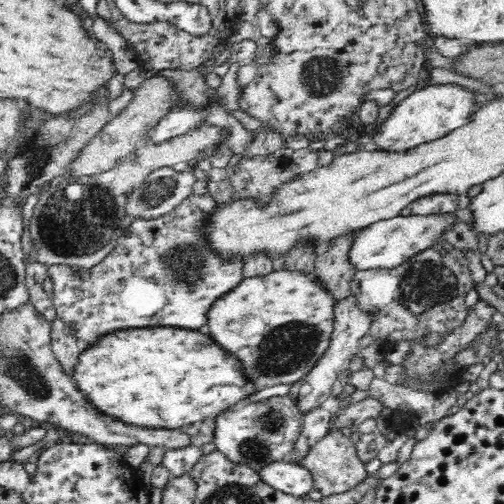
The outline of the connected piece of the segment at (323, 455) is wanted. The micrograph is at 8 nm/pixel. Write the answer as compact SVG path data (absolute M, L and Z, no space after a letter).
M329 431L316 446L312 446L310 454L300 462L312 473L316 481L316 490L322 496L331 494L342 494L347 490L352 490L356 485L363 482L369 476L365 469L365 464L359 459L355 451L355 444L350 441L345 432Z

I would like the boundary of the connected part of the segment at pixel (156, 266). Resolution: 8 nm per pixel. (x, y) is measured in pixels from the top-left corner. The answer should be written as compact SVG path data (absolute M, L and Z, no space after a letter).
M209 192L206 194L192 194L188 196L184 201L178 203L170 212L159 215L156 218L145 219L142 217L136 217L126 224L124 232L118 237L116 246L112 249L112 252L102 260L96 266L92 268L76 270L74 266L68 266L64 264L50 265L47 268L48 276L50 276L50 282L52 286L52 302L54 310L57 312L57 317L66 323L66 326L71 330L72 336L76 337L76 340L86 344L86 348L92 348L100 342L100 338L104 338L106 334L112 334L112 332L118 332L118 330L124 330L124 328L148 328L148 326L178 326L178 328L202 328L208 324L210 320L210 308L214 306L214 302L222 296L226 296L228 292L236 289L238 284L245 278L242 266L246 264L247 258L242 256L234 256L230 254L230 260L223 258L219 254L218 250L214 249L210 245L208 228L210 225L210 218L214 213L217 213L221 208L220 202L214 202L214 198L210 196Z

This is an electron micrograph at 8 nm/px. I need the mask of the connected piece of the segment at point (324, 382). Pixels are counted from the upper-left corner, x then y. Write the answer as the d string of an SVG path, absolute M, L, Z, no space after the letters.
M352 292L335 304L334 313L336 313L336 320L334 320L334 334L332 334L330 350L326 350L326 354L318 360L317 365L302 380L296 381L290 390L290 398L304 413L320 407L322 402L328 398L338 374L348 368L351 358L360 350L358 341L369 331L372 322L376 320L376 309L362 309L358 303L358 297Z

